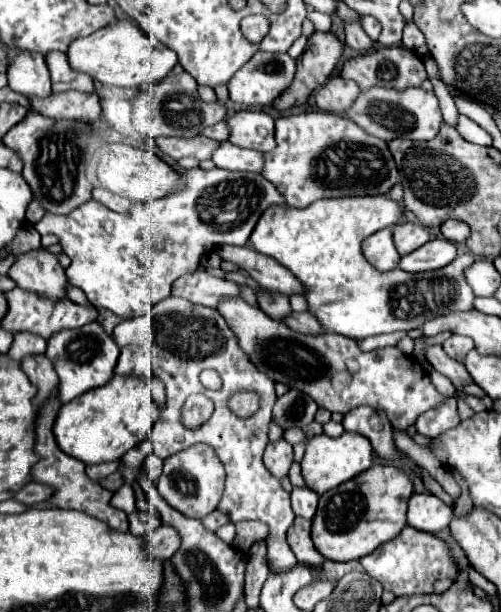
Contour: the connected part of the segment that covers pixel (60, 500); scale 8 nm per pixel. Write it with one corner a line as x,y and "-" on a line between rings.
53,397
53,399
43,407
43,411
41,411
41,415
39,415
37,429
35,429
35,433
37,433
37,439
35,439
35,453
39,455
39,461
37,461
37,463
33,465
33,469
31,469
33,481
53,487
55,493
47,499
53,507
83,511
83,513
87,513
87,515
91,515
91,517
103,521
105,525
109,525
109,527
115,529
115,531
127,531
127,529
129,529
129,519
127,519
127,515
125,515
123,511
119,511
119,509
115,509
115,507
111,505
113,493
107,491
107,489
103,489
101,485
93,483
93,481
85,475
85,465
83,465
81,461
69,457
69,455
65,455
65,453
57,447
51,427
53,427
53,421
55,421
55,415
57,415
57,409
59,409
59,407
61,407
59,399

